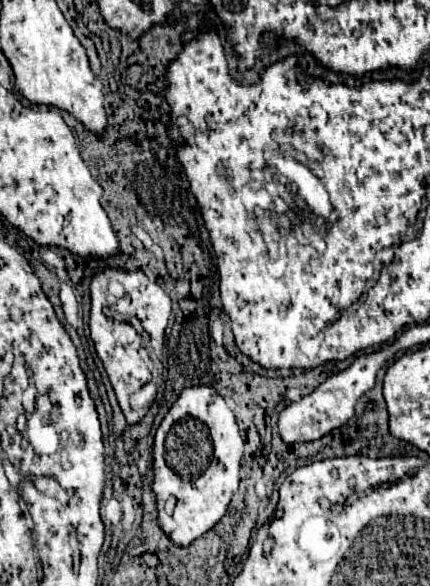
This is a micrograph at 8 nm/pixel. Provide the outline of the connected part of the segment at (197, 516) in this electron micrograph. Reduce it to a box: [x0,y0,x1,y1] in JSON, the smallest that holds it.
[154,386,244,546]

